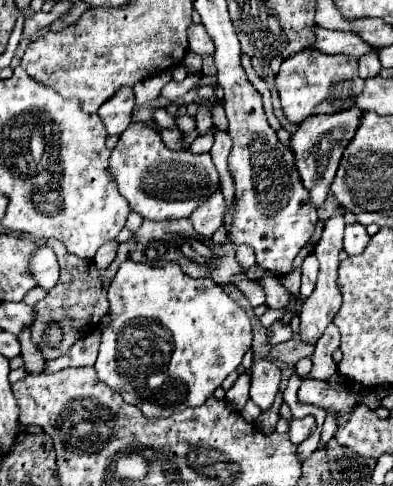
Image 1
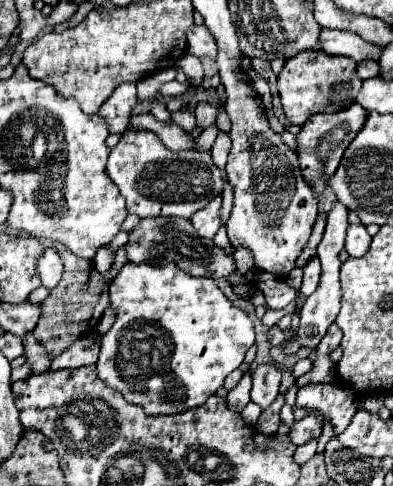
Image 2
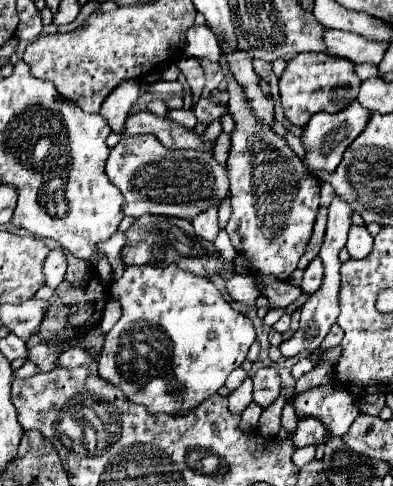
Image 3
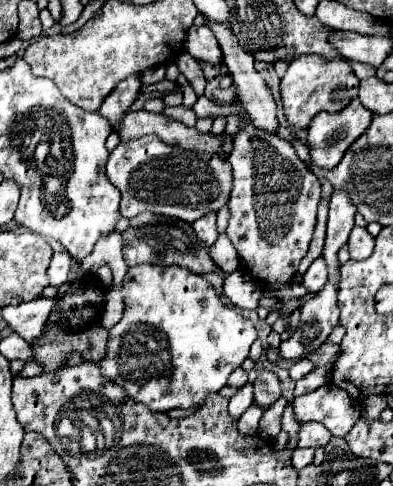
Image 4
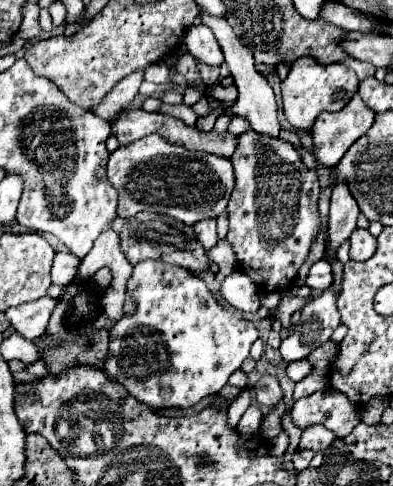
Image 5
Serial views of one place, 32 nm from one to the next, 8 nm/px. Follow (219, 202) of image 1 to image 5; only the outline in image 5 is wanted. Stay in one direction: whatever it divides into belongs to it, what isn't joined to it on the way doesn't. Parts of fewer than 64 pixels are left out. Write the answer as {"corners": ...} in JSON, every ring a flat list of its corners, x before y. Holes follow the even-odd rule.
{"corners":[[202,220,194,226,196,240,204,246,204,250,210,250,216,246,216,220]]}

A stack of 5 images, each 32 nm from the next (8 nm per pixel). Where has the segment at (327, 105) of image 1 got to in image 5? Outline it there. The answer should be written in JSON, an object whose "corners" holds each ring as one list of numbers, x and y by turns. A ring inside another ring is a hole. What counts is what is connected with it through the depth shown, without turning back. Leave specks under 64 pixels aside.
{"corners":[[300,58,290,66,286,80,282,82,284,116,296,130,312,130,316,116,324,110,342,110,350,98,358,92,358,76,346,64,318,64,314,58]]}

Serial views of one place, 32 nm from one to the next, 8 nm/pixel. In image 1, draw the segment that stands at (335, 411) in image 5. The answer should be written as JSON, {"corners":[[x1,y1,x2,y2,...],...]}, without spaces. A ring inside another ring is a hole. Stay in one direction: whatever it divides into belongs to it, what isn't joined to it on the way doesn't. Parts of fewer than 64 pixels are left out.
{"corners":[[304,380,298,390,298,402,312,404,326,412,332,412,338,428,348,422,352,408,356,408,356,404,358,404,358,400,354,398,354,394,350,390,346,390,346,388,336,390,328,382,322,382,322,380]]}

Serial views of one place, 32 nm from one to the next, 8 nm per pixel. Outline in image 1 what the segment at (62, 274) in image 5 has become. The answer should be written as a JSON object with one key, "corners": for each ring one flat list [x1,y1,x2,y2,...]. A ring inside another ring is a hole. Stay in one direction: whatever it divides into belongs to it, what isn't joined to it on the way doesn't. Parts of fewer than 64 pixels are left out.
{"corners":[[40,246,40,248,34,252,34,256,32,256,30,268,32,268,34,278,38,280,38,284,40,284,42,288,50,290,50,288,56,286,58,276,60,276,60,264,58,264,58,258,56,258,56,254,52,252,52,248]]}

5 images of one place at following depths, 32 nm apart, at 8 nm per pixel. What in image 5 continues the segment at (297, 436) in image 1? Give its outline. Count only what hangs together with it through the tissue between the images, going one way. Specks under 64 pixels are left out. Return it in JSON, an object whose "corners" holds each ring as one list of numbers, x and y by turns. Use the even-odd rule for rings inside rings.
{"corners":[[316,426,316,428,306,428,302,432,302,440,300,440,300,448,304,450,314,450,314,452,324,452,332,442,336,440,336,436,332,436,332,432,324,426]]}

